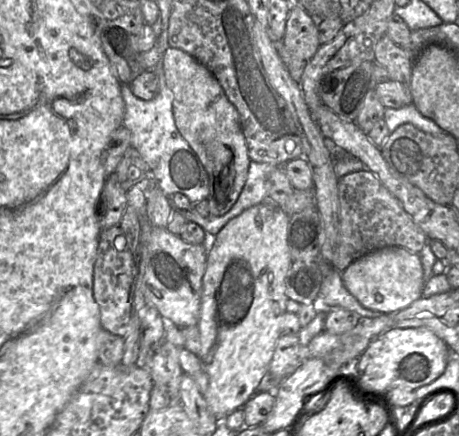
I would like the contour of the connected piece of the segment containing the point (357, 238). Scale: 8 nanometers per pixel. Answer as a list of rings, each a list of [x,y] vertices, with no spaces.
[[[363,169],[339,178],[338,199],[339,234],[331,262],[332,268],[338,272],[343,272],[352,262],[379,248],[402,247],[419,254],[429,242],[398,199],[369,170]]]

